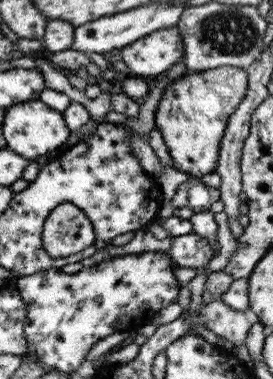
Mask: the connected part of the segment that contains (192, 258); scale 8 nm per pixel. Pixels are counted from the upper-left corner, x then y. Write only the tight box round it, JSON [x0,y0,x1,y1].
[170,233,214,268]

